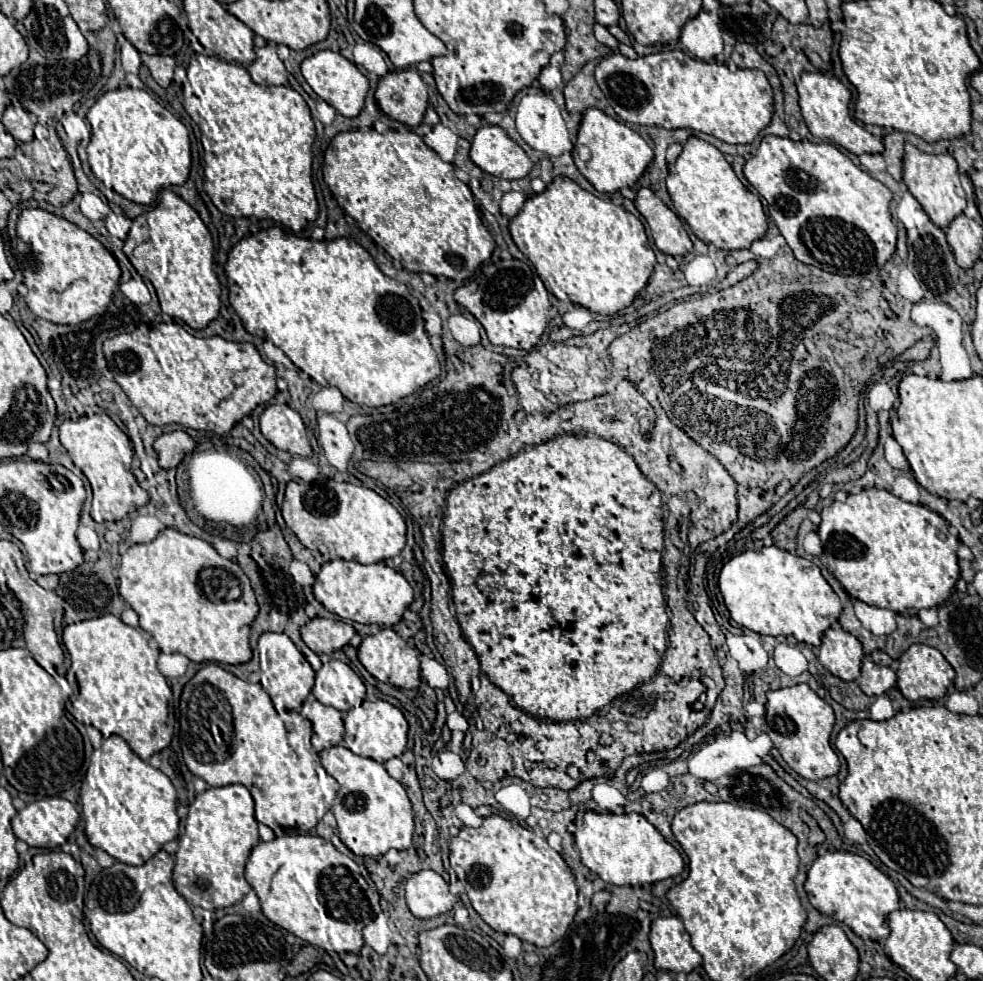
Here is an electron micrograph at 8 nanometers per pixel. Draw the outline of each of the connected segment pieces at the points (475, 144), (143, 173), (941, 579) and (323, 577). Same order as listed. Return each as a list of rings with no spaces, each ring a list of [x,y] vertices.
[[[491,124],[477,130],[471,142],[469,158],[481,170],[505,180],[523,178],[533,168],[533,162],[525,150],[511,140],[503,128]]]
[[[119,88],[105,92],[87,112],[87,120],[91,124],[91,142],[87,146],[91,170],[107,188],[113,188],[127,200],[139,204],[153,204],[161,188],[185,184],[185,180],[189,178],[191,168],[189,132],[167,108],[153,100],[145,90]]]
[[[865,488],[859,494],[849,494],[845,502],[831,502],[821,510],[817,532],[821,536],[823,556],[827,558],[835,578],[843,584],[849,596],[865,604],[905,616],[917,616],[919,610],[933,608],[949,598],[959,580],[959,538],[949,532],[947,522],[927,506],[905,502],[883,488]]]
[[[331,560],[321,566],[321,572],[313,584],[315,598],[333,614],[361,622],[361,624],[379,624],[379,626],[395,626],[407,606],[413,602],[413,588],[397,570],[377,564],[359,564],[347,560]]]

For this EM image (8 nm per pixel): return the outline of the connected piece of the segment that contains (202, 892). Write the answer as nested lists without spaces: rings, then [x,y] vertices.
[[[231,784],[207,788],[197,794],[189,806],[185,834],[179,838],[179,850],[175,854],[173,884],[177,892],[191,906],[207,910],[241,902],[241,898],[251,892],[249,882],[243,878],[243,870],[255,842],[259,842],[257,820],[253,814],[253,798],[245,786]]]

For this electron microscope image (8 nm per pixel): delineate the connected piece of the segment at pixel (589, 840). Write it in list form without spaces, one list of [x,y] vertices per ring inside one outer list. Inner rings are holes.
[[[579,810],[575,818],[575,848],[579,850],[581,862],[595,874],[599,874],[607,884],[613,886],[643,886],[653,884],[671,876],[677,876],[683,872],[683,858],[681,854],[665,842],[665,838],[655,830],[653,824],[647,822],[643,814],[631,812],[631,814],[601,814],[595,810]]]

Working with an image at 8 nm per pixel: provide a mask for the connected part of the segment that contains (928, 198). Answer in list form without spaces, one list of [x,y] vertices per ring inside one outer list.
[[[905,144],[903,182],[939,228],[945,228],[967,206],[965,190],[961,186],[959,172],[957,172],[957,162],[951,154],[925,154],[917,146]]]

